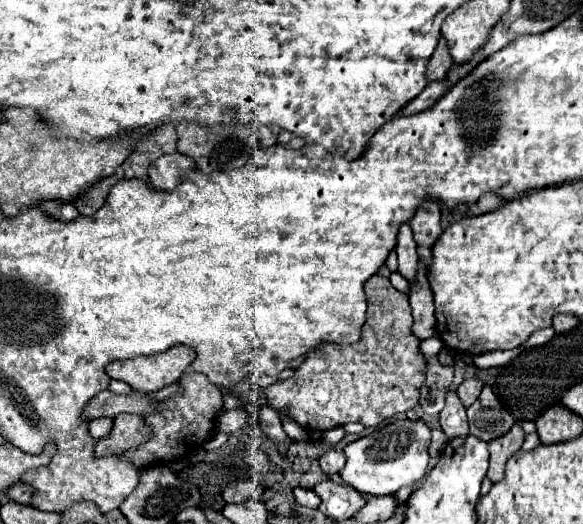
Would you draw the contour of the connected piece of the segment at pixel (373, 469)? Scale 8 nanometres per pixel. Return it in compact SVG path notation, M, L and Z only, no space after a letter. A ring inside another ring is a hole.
M396 420L364 438L358 438L344 446L346 464L338 472L340 478L352 484L358 492L372 496L386 496L398 492L406 484L416 484L426 474L428 466L430 428L418 420Z

